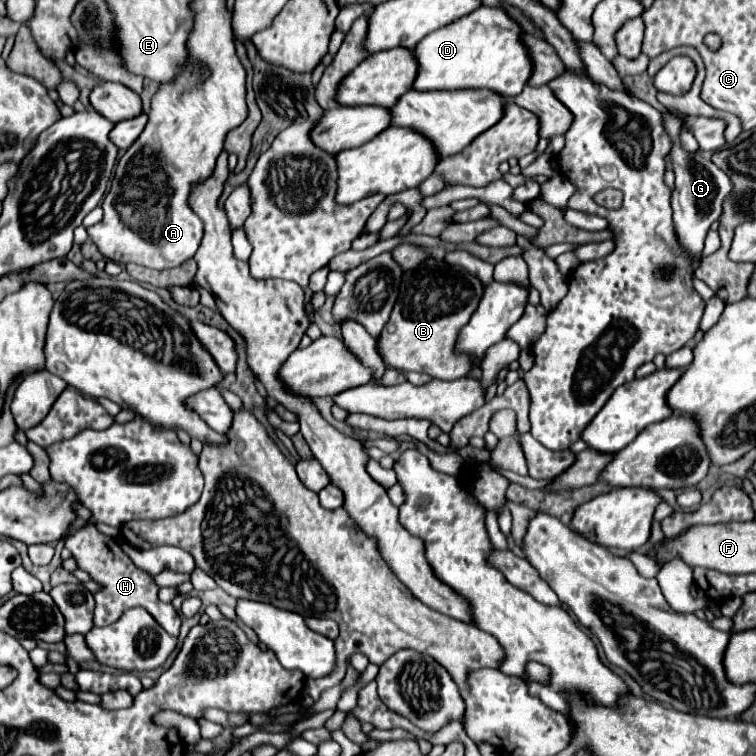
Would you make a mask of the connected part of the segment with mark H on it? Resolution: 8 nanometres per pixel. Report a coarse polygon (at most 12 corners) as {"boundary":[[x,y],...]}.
{"boundary":[[86,524],[66,540],[94,592],[94,624],[144,608],[172,636],[180,616],[152,574]]}

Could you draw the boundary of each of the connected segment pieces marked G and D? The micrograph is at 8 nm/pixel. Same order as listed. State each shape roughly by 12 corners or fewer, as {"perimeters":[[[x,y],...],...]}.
{"perimeters":[[[682,122],[672,140],[672,210],[678,240],[700,260],[706,232],[732,192],[730,176],[680,144]],[[504,8],[416,46],[416,90],[522,92],[532,58]]]}

